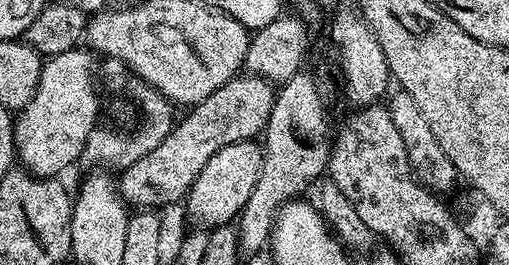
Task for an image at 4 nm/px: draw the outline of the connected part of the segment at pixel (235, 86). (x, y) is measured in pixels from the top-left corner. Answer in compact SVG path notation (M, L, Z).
M238 74L233 79L228 80L215 94L207 94L201 104L192 105L185 117L178 119L173 125L173 129L167 134L163 142L155 147L149 154L144 154L143 158L135 162L134 165L120 173L119 191L121 199L133 210L161 210L164 204L177 204L186 199L189 195L189 188L195 182L199 170L211 159L211 157L223 150L223 146L231 146L240 140L253 140L264 133L267 126L267 118L271 114L271 106L275 95L274 85L264 80L262 76L250 76L248 74Z

